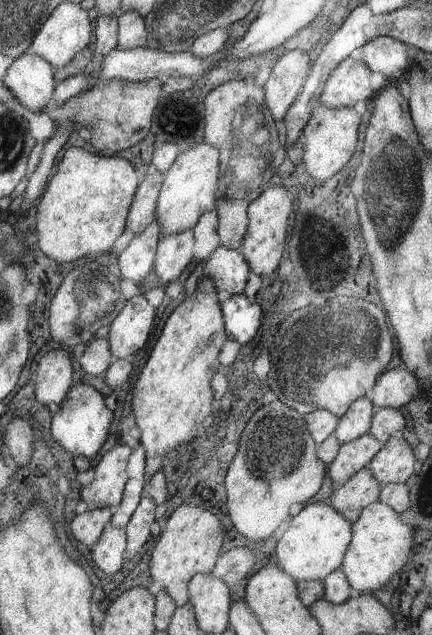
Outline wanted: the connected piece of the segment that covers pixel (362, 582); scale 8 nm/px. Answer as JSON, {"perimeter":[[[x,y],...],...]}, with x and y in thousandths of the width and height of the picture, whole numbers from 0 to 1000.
{"perimeter":[[[884,791],[852,794],[829,813],[829,819],[815,825],[815,850],[787,891],[810,926],[819,932],[847,932],[894,920],[898,910],[912,901],[931,898],[940,891],[940,882],[949,882],[954,841],[958,835],[903,797]]]}

